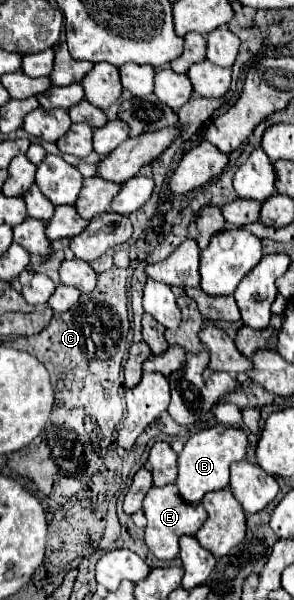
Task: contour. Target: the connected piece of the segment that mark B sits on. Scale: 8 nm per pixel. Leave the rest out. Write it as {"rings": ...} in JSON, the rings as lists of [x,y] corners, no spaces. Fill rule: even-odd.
{"rings":[[[217,424],[209,430],[193,434],[187,440],[177,460],[177,466],[179,466],[177,488],[179,488],[181,498],[189,504],[199,504],[207,492],[227,488],[229,486],[229,466],[245,460],[245,452],[247,452],[247,434],[241,428],[229,428],[229,426]]]}

